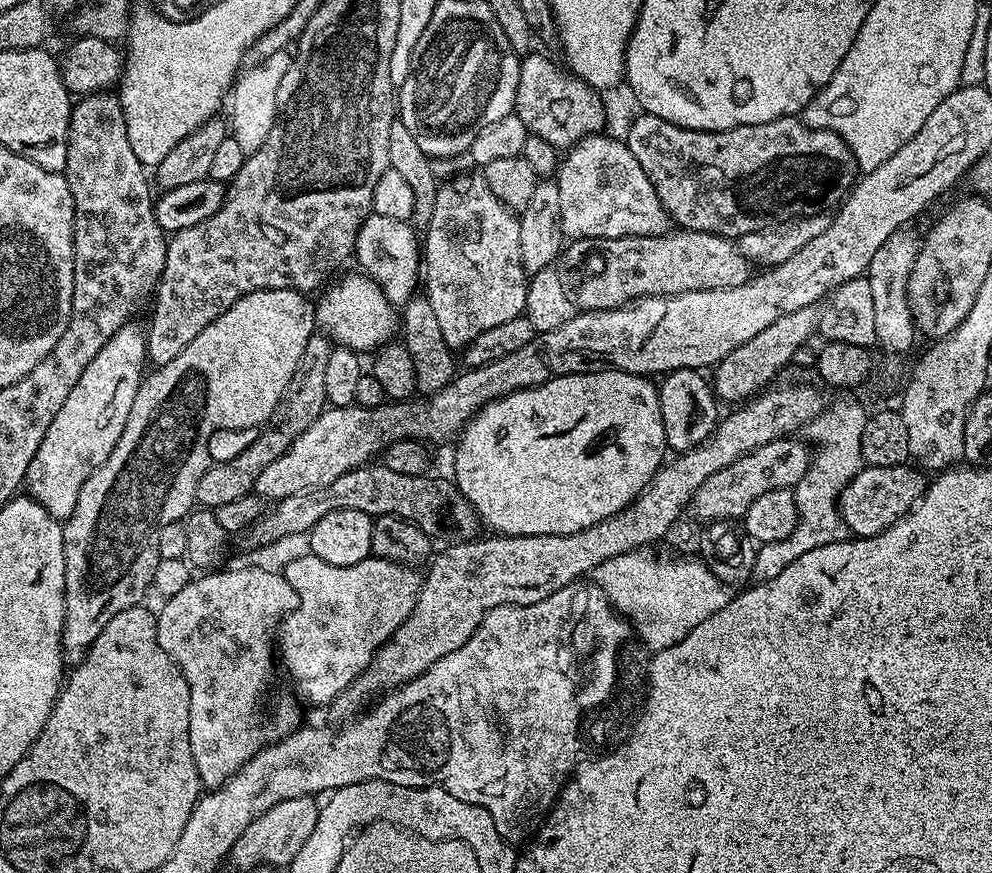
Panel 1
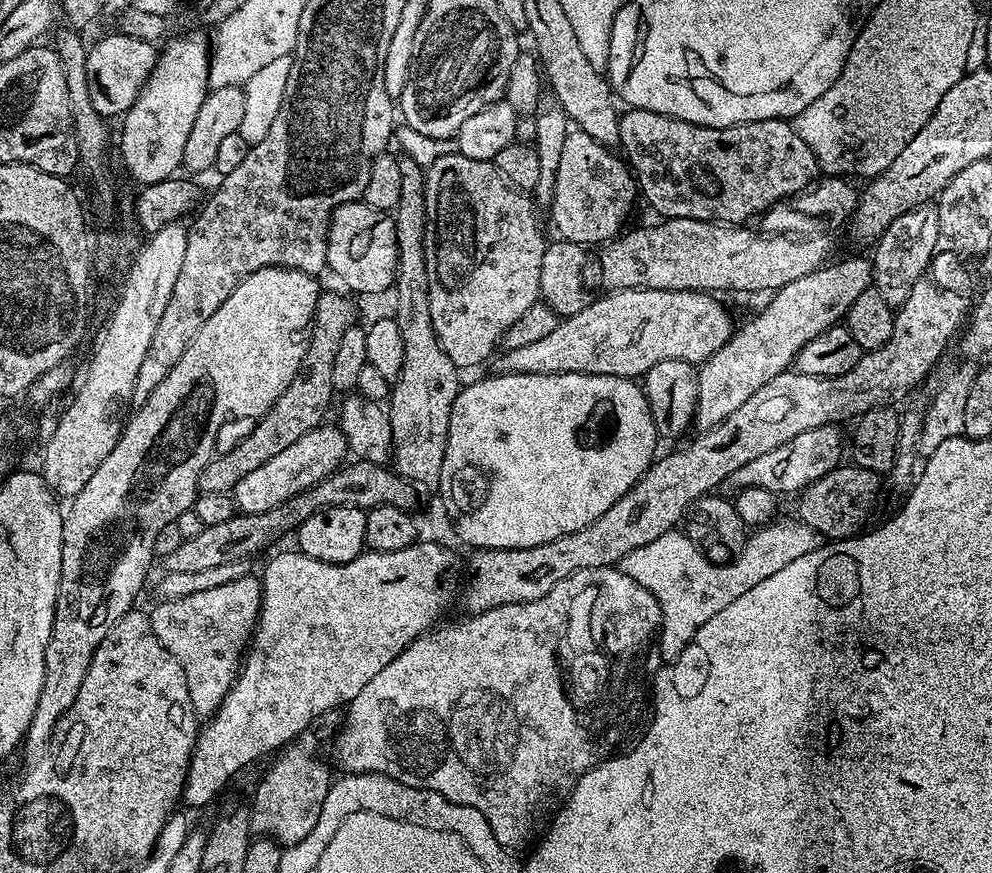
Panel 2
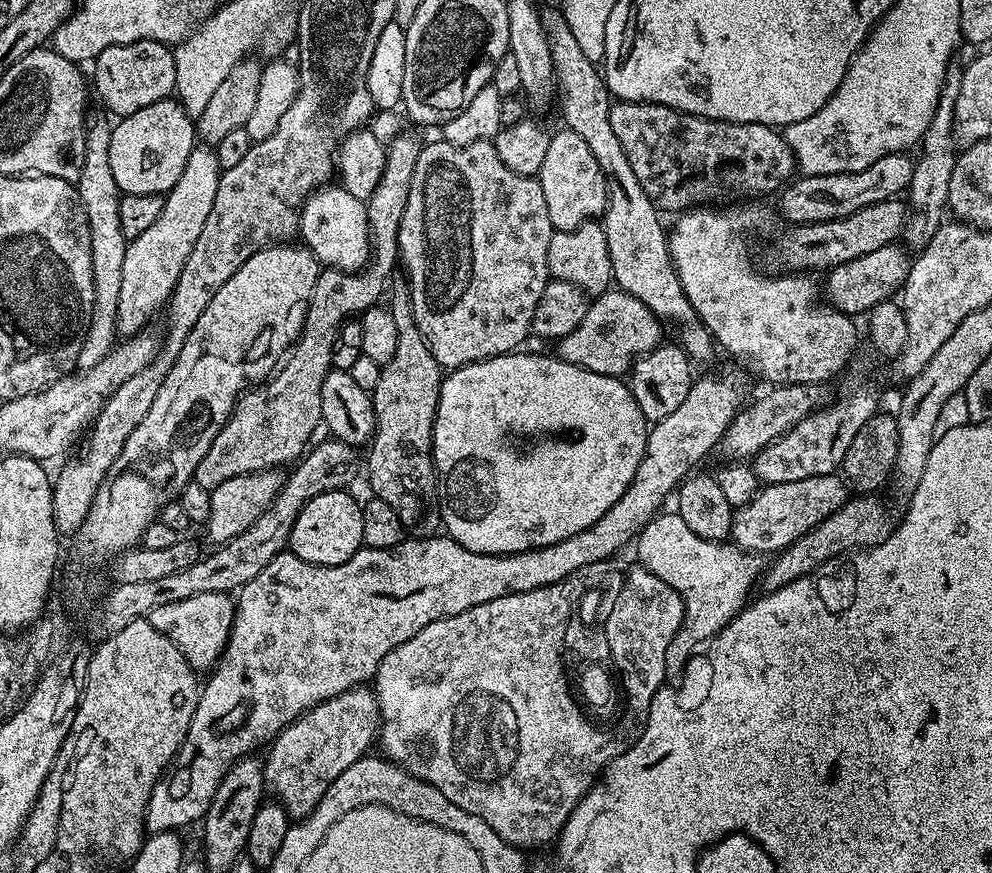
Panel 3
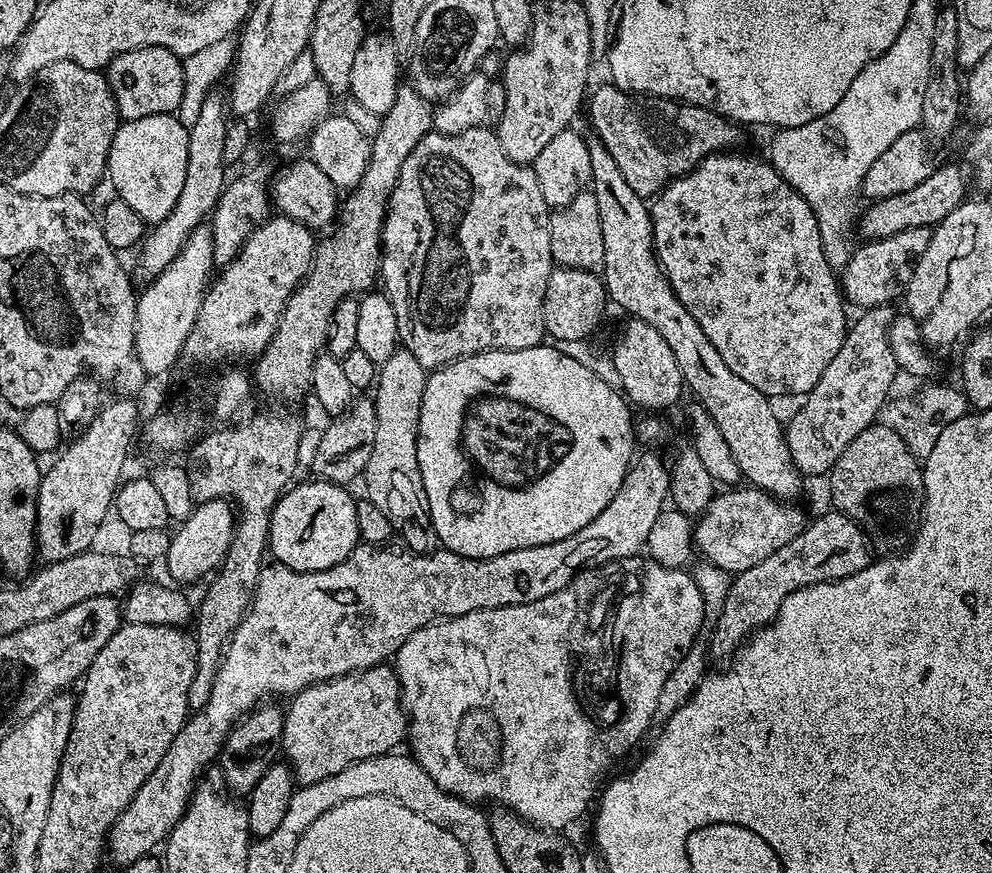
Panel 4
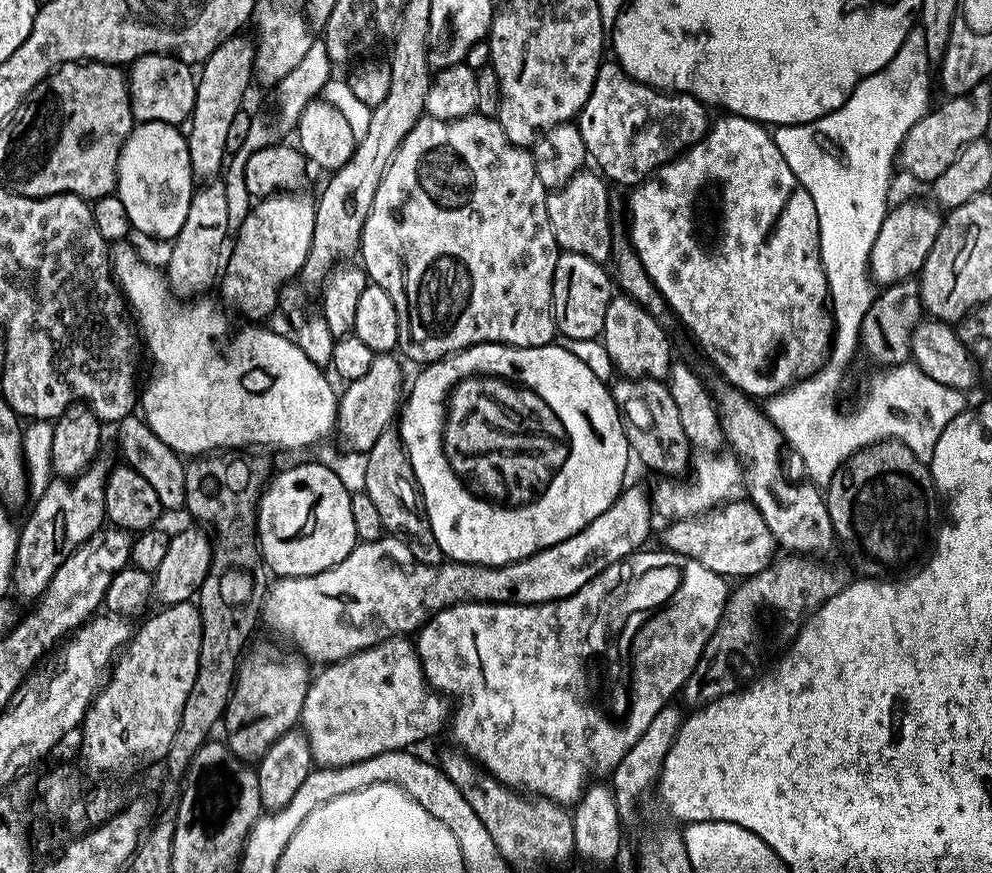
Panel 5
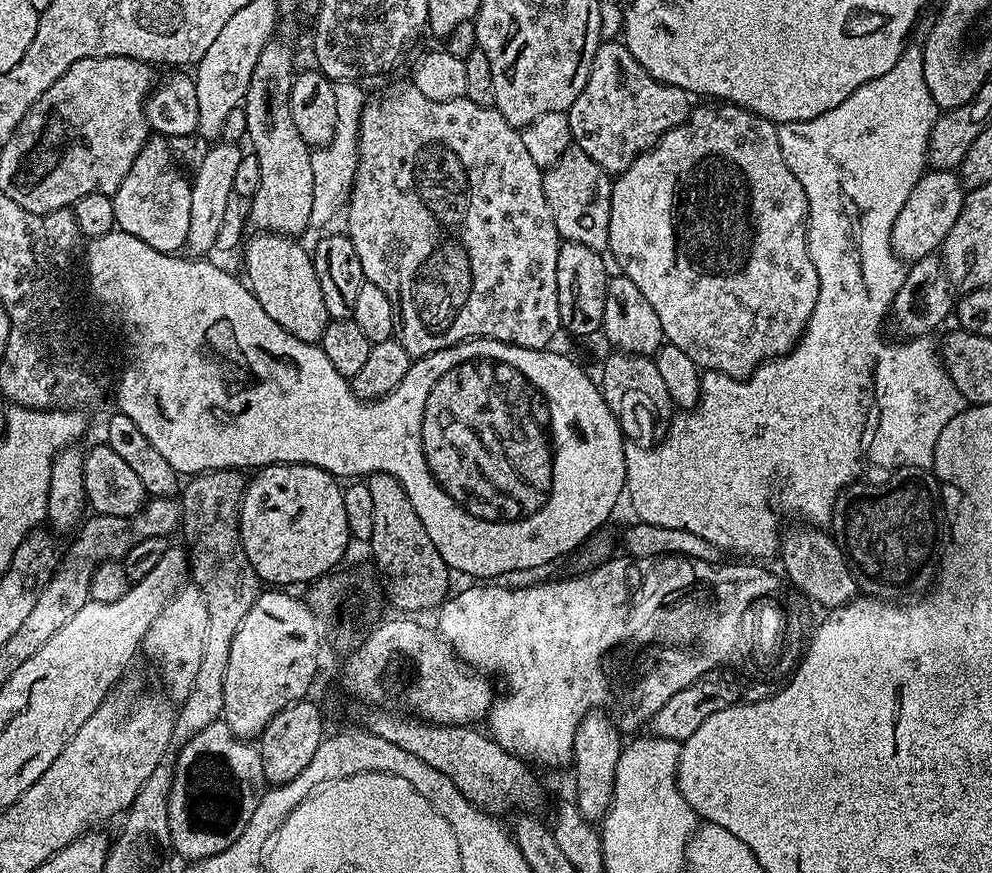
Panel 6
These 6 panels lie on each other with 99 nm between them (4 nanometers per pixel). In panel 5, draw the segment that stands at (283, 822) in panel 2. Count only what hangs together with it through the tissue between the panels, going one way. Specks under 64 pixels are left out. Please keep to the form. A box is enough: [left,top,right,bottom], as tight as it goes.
[299,636,450,768]

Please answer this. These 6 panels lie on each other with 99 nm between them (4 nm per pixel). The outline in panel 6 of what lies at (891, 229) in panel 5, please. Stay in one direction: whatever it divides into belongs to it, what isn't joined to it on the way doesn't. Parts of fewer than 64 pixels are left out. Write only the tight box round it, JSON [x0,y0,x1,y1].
[890,170,966,262]

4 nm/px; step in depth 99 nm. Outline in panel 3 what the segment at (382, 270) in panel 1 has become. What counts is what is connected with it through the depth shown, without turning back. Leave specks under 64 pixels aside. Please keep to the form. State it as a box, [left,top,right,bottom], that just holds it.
[298,186,370,272]

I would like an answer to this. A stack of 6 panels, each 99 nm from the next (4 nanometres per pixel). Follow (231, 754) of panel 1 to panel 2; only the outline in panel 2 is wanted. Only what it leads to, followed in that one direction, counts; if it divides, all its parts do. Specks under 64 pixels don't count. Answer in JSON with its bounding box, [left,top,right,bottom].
[150,574,261,718]

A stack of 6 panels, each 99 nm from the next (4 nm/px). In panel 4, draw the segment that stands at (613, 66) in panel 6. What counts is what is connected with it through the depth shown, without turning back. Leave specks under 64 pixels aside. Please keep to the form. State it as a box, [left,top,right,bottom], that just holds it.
[586,82,741,198]

